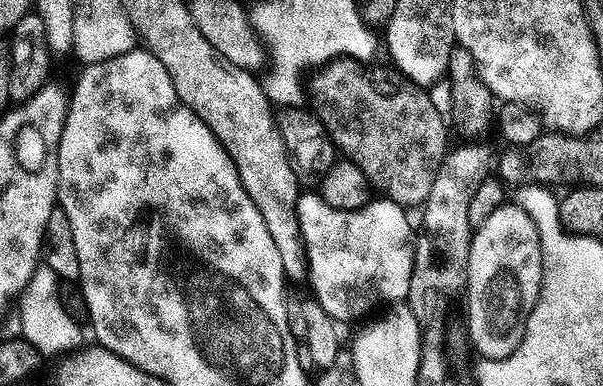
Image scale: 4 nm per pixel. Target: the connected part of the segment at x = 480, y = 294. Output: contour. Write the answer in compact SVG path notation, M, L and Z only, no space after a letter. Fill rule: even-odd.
M504 204L473 231L468 252L466 330L479 359L504 360L520 348L528 316L542 287L542 249L536 224L524 208Z

